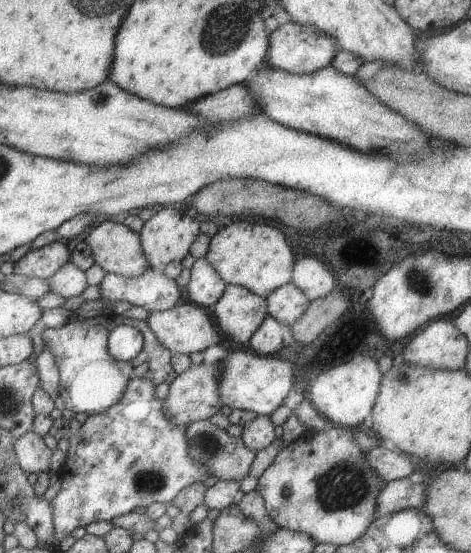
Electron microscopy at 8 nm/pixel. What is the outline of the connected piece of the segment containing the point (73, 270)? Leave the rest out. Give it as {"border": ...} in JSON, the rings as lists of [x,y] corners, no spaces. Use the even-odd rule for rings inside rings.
{"border":[[[73,262],[64,263],[52,276],[47,278],[49,290],[55,295],[64,297],[80,296],[88,287],[85,271],[80,270]]]}

